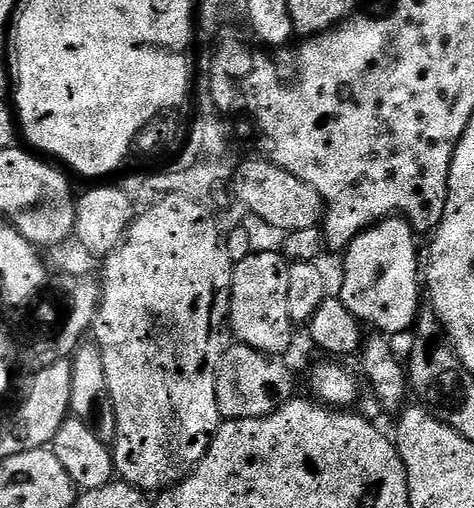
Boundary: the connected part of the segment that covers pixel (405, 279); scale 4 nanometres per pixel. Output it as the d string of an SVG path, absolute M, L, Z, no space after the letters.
M385 217L364 233L359 233L343 250L344 278L338 290L340 301L355 315L357 321L365 326L373 325L377 334L393 335L404 333L407 329L409 332L418 320L422 309L422 257L416 254L416 240L418 237L410 222L403 217Z

